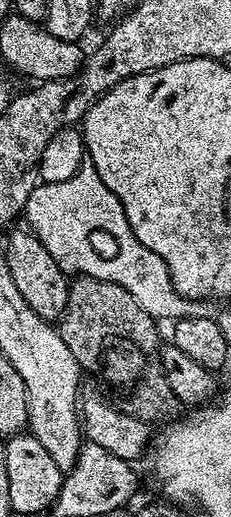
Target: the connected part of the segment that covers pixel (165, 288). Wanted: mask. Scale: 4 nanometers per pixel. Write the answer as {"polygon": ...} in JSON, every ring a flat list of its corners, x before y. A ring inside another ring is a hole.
{"polygon":[[83,163,67,181,38,183,31,198,27,198,23,220,29,223,26,225,37,235,39,242,43,242,47,254,51,254,67,274,90,276,92,280,106,280,123,286,123,290,127,290,127,294,131,294,135,302,139,302,139,306,143,306,143,310,158,322,176,322,185,316,198,315,198,301,179,294,171,282,167,262,135,238,121,200,103,186,103,178,99,178,93,164],[93,232,105,232,113,238,117,246,115,256,105,258,93,248,93,244,87,244,91,242]]}

